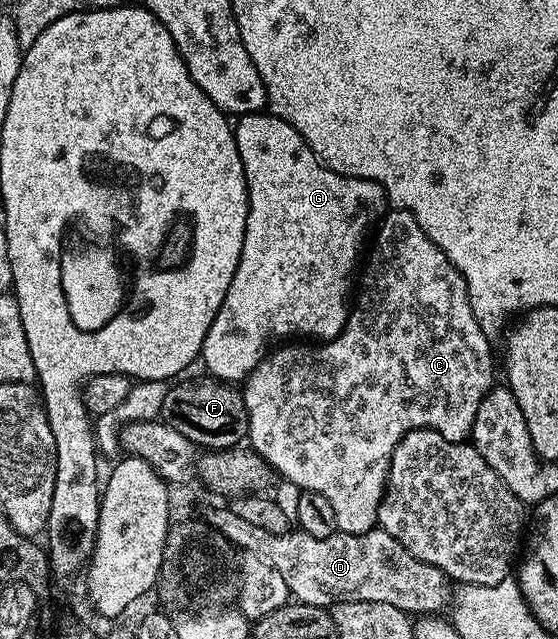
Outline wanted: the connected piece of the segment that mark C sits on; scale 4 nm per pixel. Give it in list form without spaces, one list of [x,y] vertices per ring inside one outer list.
[[[391,209],[377,223],[373,238],[374,247],[370,250],[370,263],[367,264],[366,271],[364,271],[365,266],[361,271],[362,291],[359,294],[357,291],[356,305],[351,309],[345,328],[335,338],[315,345],[318,346],[315,350],[309,350],[306,346],[282,346],[279,350],[271,349],[258,361],[256,368],[246,377],[241,387],[242,399],[246,405],[244,430],[248,435],[249,449],[259,454],[279,479],[298,485],[301,491],[311,490],[320,492],[320,496],[325,496],[336,512],[339,531],[354,534],[366,533],[378,526],[378,506],[382,502],[382,494],[386,490],[386,478],[390,474],[390,457],[402,437],[414,429],[430,429],[444,436],[446,440],[466,442],[470,437],[472,424],[476,420],[477,408],[496,382],[494,358],[490,355],[491,339],[482,331],[472,312],[466,281],[448,260],[446,253],[436,244],[432,244],[424,228],[416,224],[416,220],[407,210]]]

